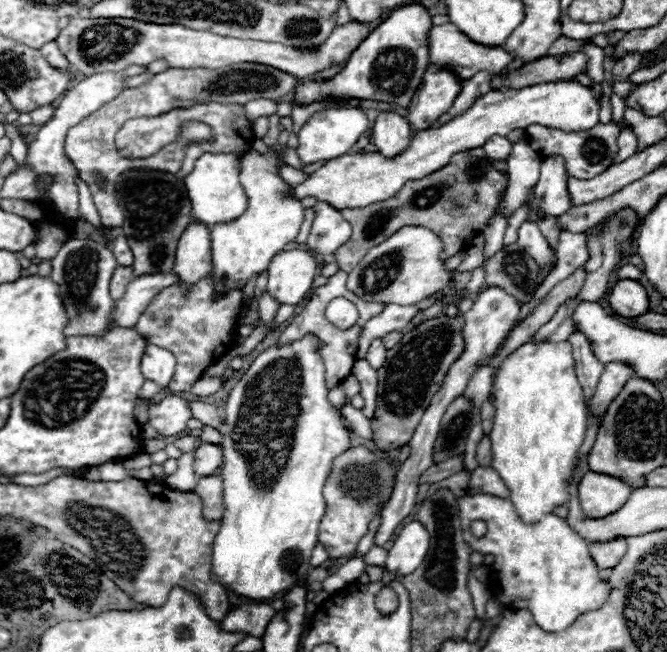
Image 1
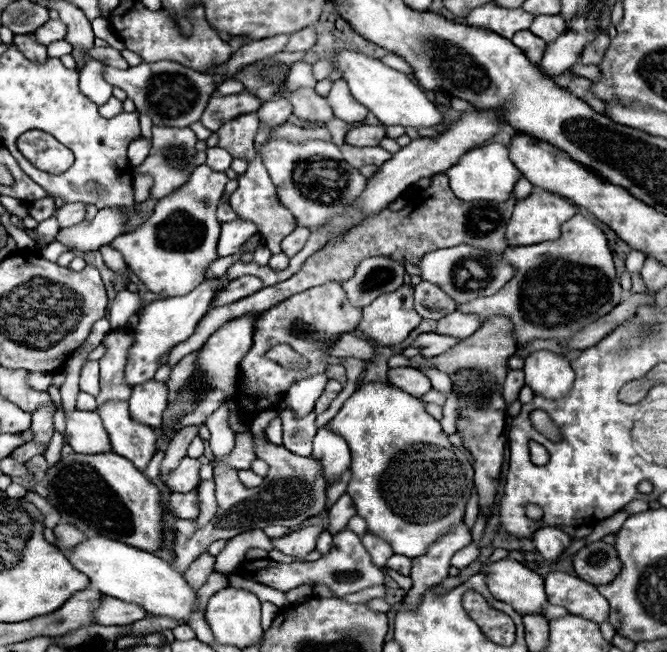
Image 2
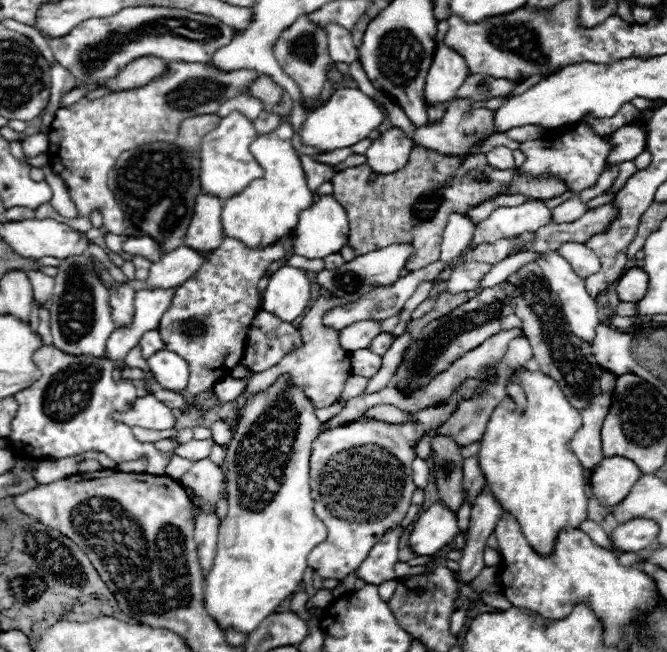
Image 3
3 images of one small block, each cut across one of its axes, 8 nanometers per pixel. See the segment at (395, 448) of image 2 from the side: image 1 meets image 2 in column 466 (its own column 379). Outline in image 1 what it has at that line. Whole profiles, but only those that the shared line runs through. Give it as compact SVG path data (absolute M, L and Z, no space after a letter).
M362 446L350 448L334 460L332 474L324 484L326 512L320 522L320 542L330 558L350 556L356 550L360 538L366 536L368 532L368 524L376 514L378 502L390 498L392 486L394 486L394 476L390 462L378 458L378 454Z

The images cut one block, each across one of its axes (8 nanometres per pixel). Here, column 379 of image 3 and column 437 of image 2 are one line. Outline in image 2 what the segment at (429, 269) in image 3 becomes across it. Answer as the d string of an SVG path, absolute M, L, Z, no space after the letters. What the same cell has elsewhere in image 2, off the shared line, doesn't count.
M420 282L418 286L414 286L414 306L422 318L440 320L454 312L456 302L452 302L452 298L448 298L448 294L444 294L438 286Z

